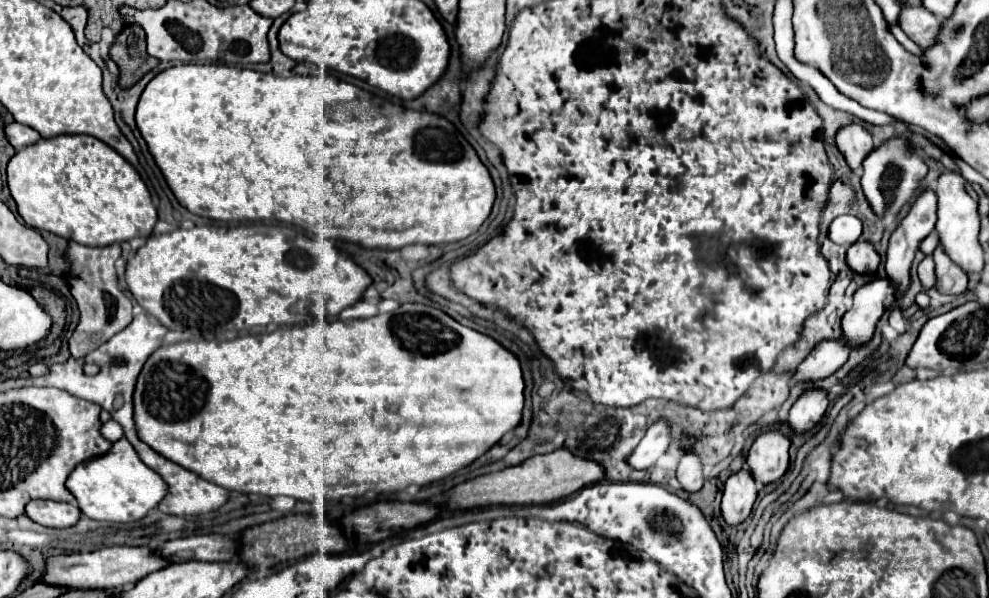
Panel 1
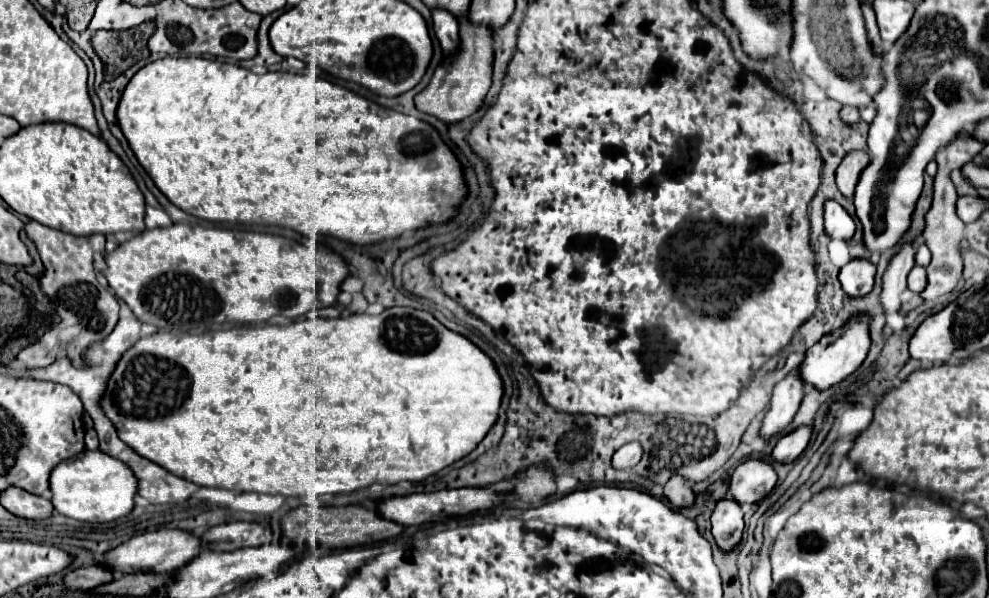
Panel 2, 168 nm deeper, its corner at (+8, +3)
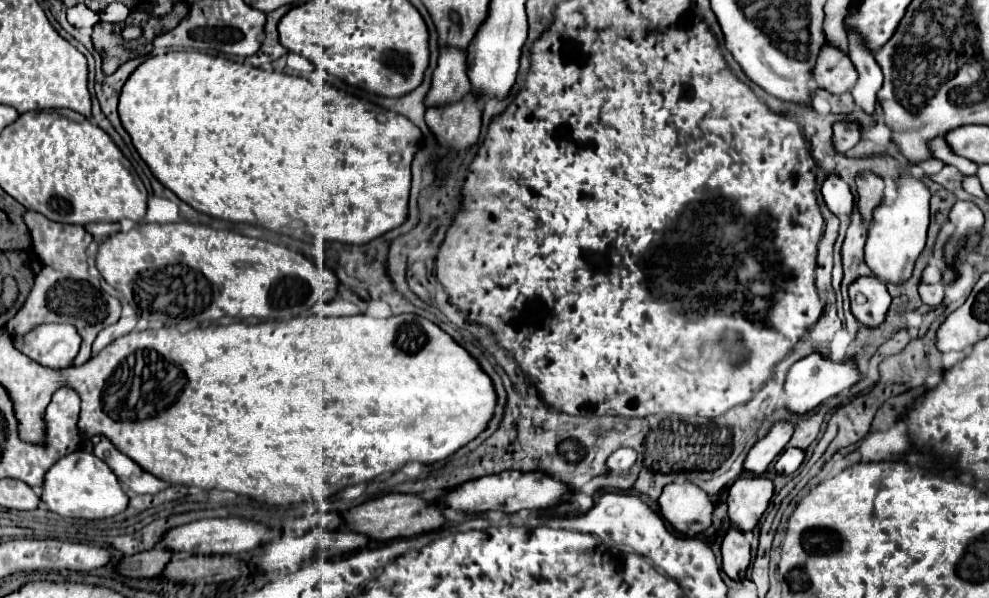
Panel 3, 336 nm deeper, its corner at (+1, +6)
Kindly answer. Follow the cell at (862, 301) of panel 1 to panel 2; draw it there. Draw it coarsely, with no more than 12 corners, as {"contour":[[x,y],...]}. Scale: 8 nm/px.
{"contour":[[857,316],[805,352],[799,378],[827,390],[869,352],[869,318]]}

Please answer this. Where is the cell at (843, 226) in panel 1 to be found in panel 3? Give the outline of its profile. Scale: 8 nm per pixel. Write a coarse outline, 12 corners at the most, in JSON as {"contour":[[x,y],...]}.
{"contour":[[840,177],[822,185],[826,207],[838,217],[852,215],[854,197]]}

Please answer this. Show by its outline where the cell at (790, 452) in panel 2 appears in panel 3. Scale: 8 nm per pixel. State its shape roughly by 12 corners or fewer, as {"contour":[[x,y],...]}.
{"contour":[[786,447],[776,461],[782,475],[794,473],[804,461],[804,451]]}

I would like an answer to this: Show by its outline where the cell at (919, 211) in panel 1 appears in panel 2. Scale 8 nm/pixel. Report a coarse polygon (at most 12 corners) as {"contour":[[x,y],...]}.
{"contour":[[901,244],[883,276],[881,304],[899,310],[915,248]]}

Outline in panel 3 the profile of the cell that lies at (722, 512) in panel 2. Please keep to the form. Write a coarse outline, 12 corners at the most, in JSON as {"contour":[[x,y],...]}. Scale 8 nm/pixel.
{"contour":[[734,525],[722,539],[722,569],[740,579],[750,563],[750,543]]}

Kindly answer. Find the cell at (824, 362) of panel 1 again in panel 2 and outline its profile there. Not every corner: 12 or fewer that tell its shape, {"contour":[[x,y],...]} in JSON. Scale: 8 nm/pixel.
{"contour":[[795,370],[775,386],[759,432],[763,442],[793,422],[805,386]]}

